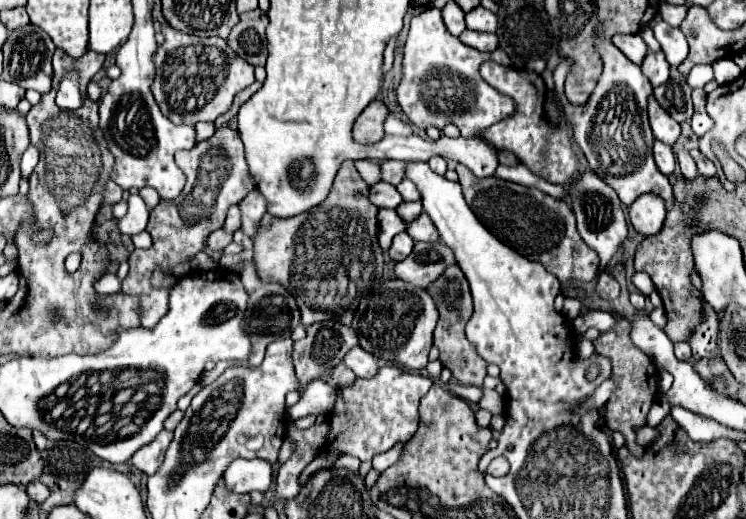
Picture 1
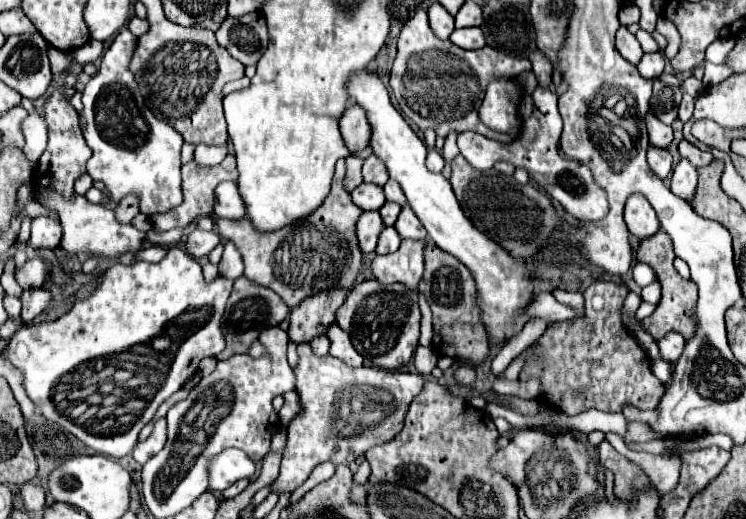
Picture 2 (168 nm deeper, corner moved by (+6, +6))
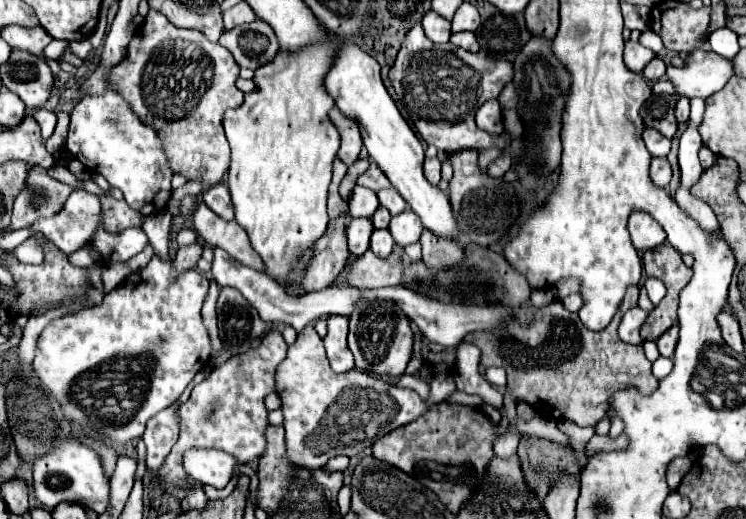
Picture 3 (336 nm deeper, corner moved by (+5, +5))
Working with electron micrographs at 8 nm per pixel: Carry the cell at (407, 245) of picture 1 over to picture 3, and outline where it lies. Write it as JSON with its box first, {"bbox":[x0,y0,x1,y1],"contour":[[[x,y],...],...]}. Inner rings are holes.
{"bbox":[369,229,395,259],"contour":[[[387,229],[373,231],[373,235],[371,235],[371,243],[369,243],[369,249],[371,249],[377,257],[385,259],[387,255],[391,255],[393,245],[395,245],[395,241],[391,239],[391,233],[389,233]]]}

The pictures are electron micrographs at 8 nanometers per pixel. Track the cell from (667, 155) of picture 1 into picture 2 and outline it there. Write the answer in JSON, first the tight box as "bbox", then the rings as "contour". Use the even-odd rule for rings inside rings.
{"bbox":[648,146,672,180],"contour":[[[648,146],[648,164],[654,170],[654,174],[658,174],[664,180],[672,170],[672,156],[666,148]]]}

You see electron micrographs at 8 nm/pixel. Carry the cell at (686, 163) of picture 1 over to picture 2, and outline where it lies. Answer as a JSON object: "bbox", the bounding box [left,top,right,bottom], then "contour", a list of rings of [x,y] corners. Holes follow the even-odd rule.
{"bbox":[672,158,698,200],"contour":[[[682,158],[674,172],[672,172],[672,192],[684,200],[690,200],[694,190],[696,190],[696,182],[698,182],[698,170],[694,164],[690,164],[690,160]]]}

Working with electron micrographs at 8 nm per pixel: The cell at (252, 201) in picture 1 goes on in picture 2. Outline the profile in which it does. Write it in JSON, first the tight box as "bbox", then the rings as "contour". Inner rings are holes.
{"bbox":[214,182,246,220],"contour":[[[222,182],[216,188],[216,208],[214,214],[218,218],[230,218],[230,220],[238,220],[246,216],[246,204],[238,192],[238,184],[236,182]]]}

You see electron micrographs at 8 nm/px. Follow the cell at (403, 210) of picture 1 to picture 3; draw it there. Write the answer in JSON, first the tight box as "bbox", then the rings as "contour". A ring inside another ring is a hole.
{"bbox":[371,207,391,229],"contour":[[[379,207],[379,209],[375,211],[375,215],[371,217],[371,221],[373,221],[373,227],[375,227],[375,229],[387,229],[387,225],[389,225],[389,221],[391,221],[391,215],[389,215],[389,211],[387,211],[385,207]]]}

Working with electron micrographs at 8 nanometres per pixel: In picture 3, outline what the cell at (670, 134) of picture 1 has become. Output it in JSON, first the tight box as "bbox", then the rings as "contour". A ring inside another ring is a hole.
{"bbox":[643,129,671,157],"contour":[[[645,129],[643,131],[643,141],[645,141],[647,151],[651,153],[651,157],[667,157],[667,153],[671,149],[671,141],[667,137],[659,135],[659,131]]]}

